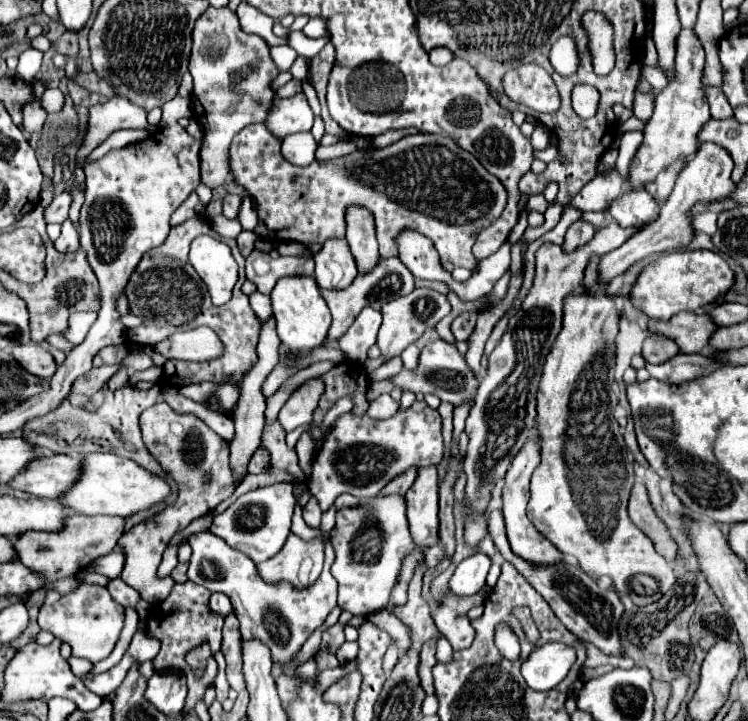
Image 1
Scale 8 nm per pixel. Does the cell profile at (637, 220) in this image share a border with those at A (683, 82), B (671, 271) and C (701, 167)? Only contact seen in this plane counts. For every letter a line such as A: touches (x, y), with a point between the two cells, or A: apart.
A: touches (635, 189)
B: apart
C: touches (651, 222)

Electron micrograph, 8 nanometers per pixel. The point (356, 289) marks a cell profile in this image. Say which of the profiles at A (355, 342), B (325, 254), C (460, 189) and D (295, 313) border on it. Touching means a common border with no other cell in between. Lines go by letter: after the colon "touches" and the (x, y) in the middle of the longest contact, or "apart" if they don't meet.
A: touches (356, 316)
B: touches (339, 288)
C: touches (386, 257)
D: touches (329, 312)

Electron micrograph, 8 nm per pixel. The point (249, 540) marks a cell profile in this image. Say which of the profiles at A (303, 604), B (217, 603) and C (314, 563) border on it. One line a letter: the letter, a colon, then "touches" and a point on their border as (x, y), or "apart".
A: touches (233, 547)
B: apart
C: touches (274, 554)

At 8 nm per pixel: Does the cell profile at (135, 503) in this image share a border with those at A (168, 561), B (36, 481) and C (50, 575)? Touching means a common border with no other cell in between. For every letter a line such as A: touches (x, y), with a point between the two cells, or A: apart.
A: apart
B: touches (76, 480)
C: touches (98, 514)

